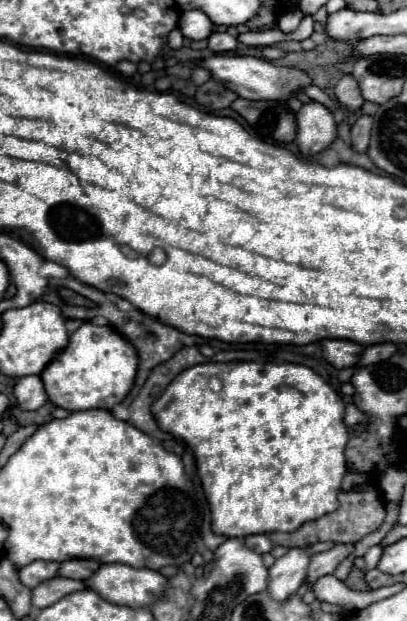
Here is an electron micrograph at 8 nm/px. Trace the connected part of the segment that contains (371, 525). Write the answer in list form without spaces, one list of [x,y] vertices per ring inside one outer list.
[[[363,489],[363,491],[349,491],[349,493],[339,493],[339,507],[333,513],[327,513],[315,521],[303,523],[297,531],[293,533],[269,533],[269,539],[273,545],[283,545],[283,547],[305,547],[313,545],[319,541],[335,541],[335,543],[357,543],[357,539],[363,539],[367,533],[373,533],[379,529],[379,525],[385,519],[385,505],[377,489]]]

